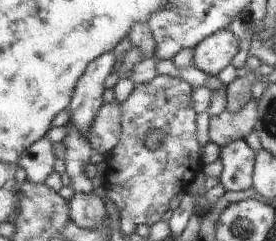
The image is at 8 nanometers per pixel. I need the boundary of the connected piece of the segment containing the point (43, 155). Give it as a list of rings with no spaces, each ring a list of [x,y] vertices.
[[[42,138],[18,160],[17,164],[25,170],[26,179],[34,183],[44,184],[48,175],[54,171],[56,159],[52,141]]]

